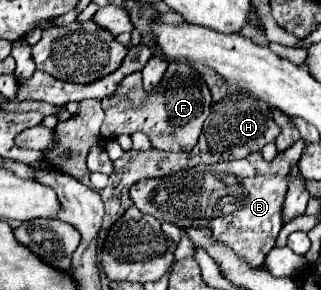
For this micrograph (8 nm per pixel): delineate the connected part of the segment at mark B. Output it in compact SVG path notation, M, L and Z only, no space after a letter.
M304 140L288 148L288 152L280 152L272 162L264 162L260 152L256 152L242 160L204 164L162 178L144 178L130 188L130 198L140 212L152 214L160 222L210 230L216 242L234 250L252 268L258 268L284 224L280 218L282 202L290 170L300 160L300 150L304 150Z

